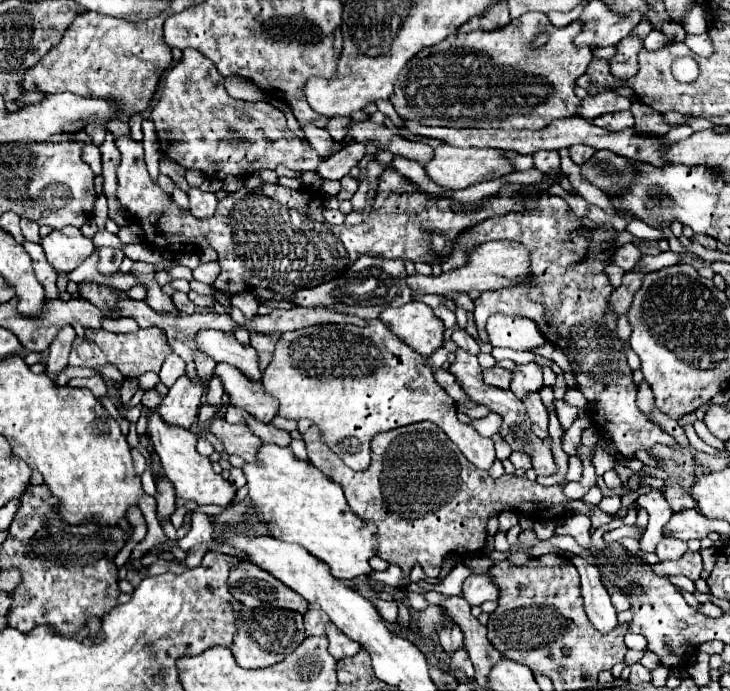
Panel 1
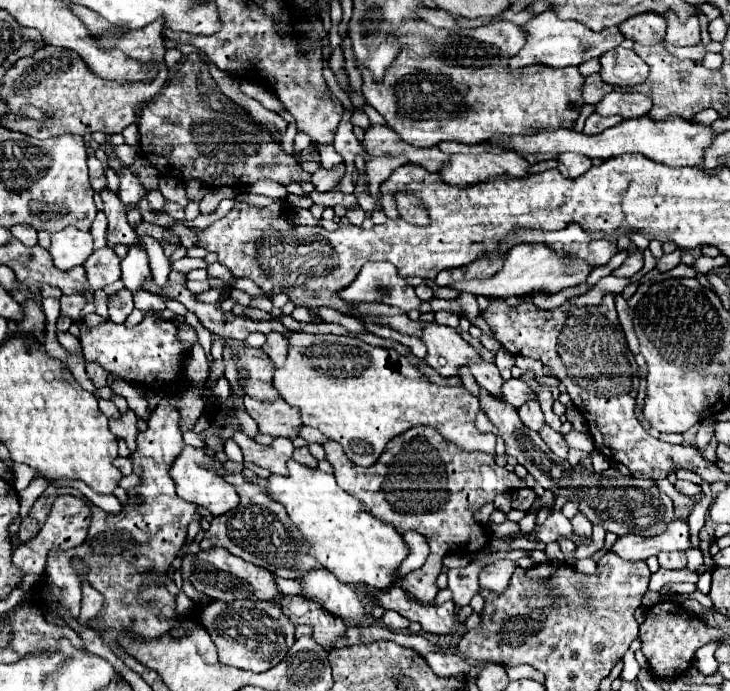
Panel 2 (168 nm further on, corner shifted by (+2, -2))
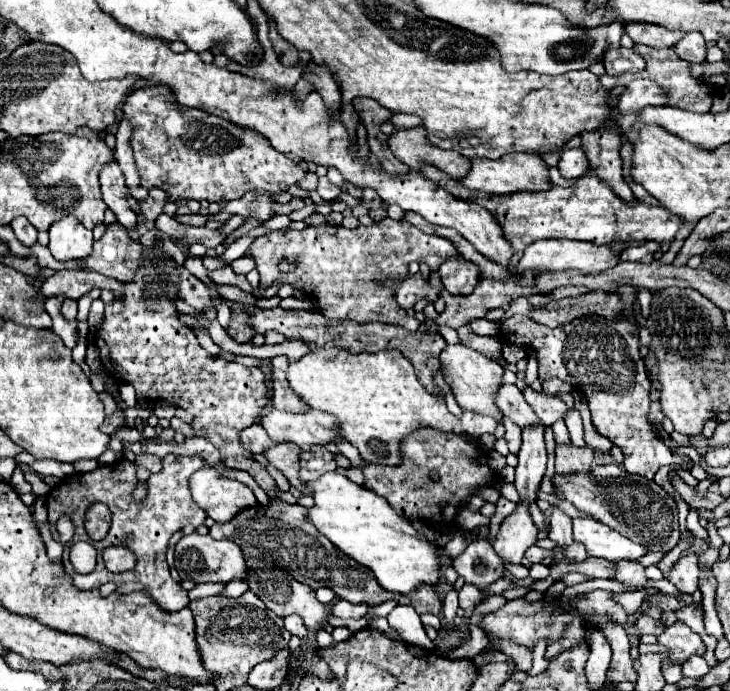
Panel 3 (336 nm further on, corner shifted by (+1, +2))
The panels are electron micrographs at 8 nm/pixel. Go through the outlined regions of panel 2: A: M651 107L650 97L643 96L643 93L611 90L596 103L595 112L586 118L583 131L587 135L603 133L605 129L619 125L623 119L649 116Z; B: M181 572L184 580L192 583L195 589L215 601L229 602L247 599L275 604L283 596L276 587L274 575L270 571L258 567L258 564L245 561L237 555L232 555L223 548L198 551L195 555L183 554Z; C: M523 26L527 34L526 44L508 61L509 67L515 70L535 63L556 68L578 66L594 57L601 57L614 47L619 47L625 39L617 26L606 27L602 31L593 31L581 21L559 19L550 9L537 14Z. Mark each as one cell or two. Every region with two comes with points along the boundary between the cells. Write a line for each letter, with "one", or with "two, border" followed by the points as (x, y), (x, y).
A: two, border (594, 112), (603, 115), (617, 114), (623, 118)
B: one
C: one

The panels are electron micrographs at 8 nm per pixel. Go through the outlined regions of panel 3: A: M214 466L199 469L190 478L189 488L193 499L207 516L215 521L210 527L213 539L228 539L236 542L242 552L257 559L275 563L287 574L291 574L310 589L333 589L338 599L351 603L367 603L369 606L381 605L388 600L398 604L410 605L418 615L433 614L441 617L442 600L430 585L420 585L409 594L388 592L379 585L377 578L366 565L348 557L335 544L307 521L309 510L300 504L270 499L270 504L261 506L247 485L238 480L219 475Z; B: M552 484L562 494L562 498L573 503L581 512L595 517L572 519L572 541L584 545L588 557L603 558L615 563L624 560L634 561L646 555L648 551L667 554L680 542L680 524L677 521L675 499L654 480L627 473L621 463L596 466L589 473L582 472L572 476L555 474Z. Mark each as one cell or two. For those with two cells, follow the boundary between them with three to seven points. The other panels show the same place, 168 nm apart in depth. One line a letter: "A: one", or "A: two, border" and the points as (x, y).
A: two, border (258, 505), (241, 510), (228, 521), (215, 522)
B: two, border (595, 519), (604, 522), (634, 542), (642, 544), (648, 550)

